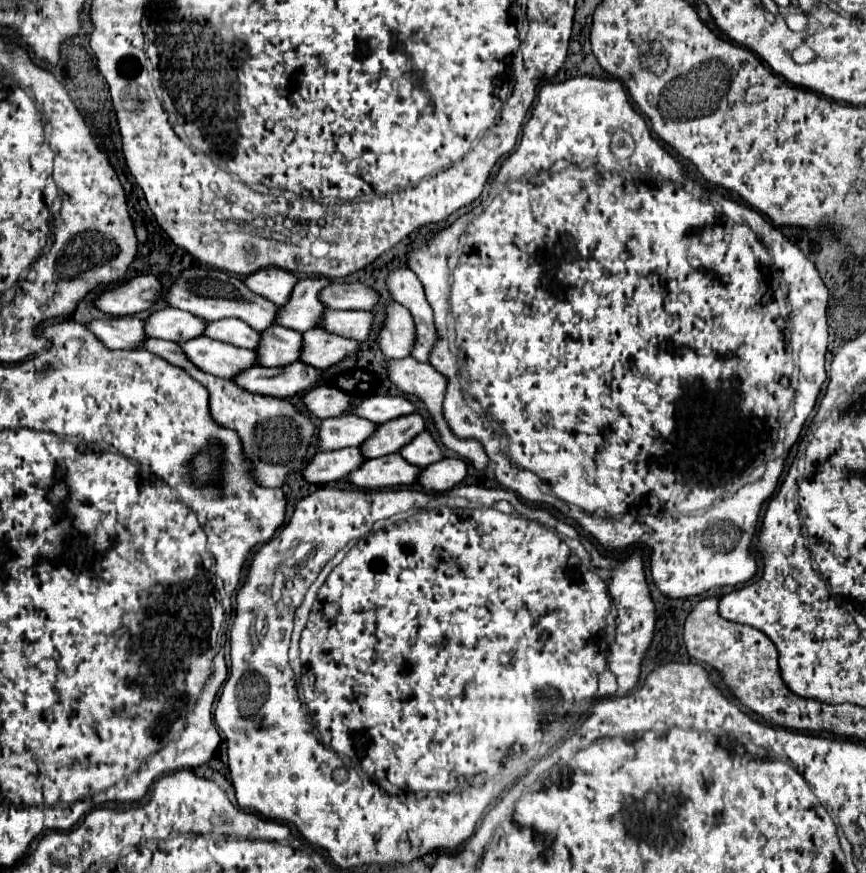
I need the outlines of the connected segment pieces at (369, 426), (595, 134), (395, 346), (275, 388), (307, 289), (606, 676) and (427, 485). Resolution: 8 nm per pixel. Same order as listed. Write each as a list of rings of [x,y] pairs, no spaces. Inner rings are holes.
[[[342,414],[338,418],[322,420],[318,428],[316,450],[330,452],[350,446],[360,446],[374,430],[376,430],[374,422],[368,422],[354,414]]]
[[[576,76],[576,78],[570,78],[570,80],[566,80],[566,82],[556,82],[556,84],[544,84],[542,88],[540,88],[540,92],[538,92],[538,102],[536,102],[536,106],[532,108],[532,116],[530,116],[530,120],[526,122],[526,126],[524,126],[524,130],[522,130],[522,138],[520,138],[520,144],[516,146],[516,150],[502,162],[502,166],[500,166],[500,172],[498,172],[498,176],[494,176],[494,178],[490,181],[490,190],[488,197],[486,198],[486,208],[484,208],[484,212],[480,214],[480,216],[476,216],[470,224],[468,224],[468,230],[466,230],[466,216],[462,216],[458,222],[454,222],[452,226],[448,226],[448,228],[444,228],[444,230],[440,230],[440,232],[434,232],[432,234],[432,238],[430,238],[430,242],[424,246],[424,248],[416,248],[416,250],[412,250],[410,254],[408,254],[408,260],[406,260],[406,266],[418,276],[418,280],[422,282],[422,286],[424,286],[424,294],[426,294],[426,300],[430,302],[430,306],[432,306],[432,310],[434,310],[434,324],[438,326],[438,346],[434,346],[434,350],[430,352],[430,366],[434,366],[438,372],[442,372],[442,376],[446,376],[446,380],[448,380],[448,386],[446,386],[446,398],[444,398],[444,418],[446,418],[446,422],[448,422],[448,426],[450,426],[450,430],[452,430],[452,434],[454,436],[458,436],[458,438],[462,438],[462,440],[470,440],[470,438],[474,438],[474,440],[478,440],[478,442],[482,442],[482,446],[484,446],[484,450],[486,450],[486,454],[488,454],[488,458],[496,464],[496,480],[500,482],[500,486],[504,486],[504,488],[508,488],[508,490],[512,490],[512,492],[518,492],[518,496],[526,502],[530,502],[530,504],[544,504],[544,506],[552,506],[552,508],[556,508],[558,512],[562,512],[566,518],[572,518],[572,520],[576,520],[578,522],[578,526],[584,530],[584,532],[588,532],[592,538],[596,538],[598,540],[598,544],[602,546],[602,548],[606,548],[606,550],[610,550],[610,552],[626,552],[628,548],[646,548],[646,550],[650,550],[650,574],[652,574],[652,580],[654,580],[654,584],[656,584],[656,588],[666,596],[666,598],[692,598],[692,596],[700,596],[700,594],[706,594],[708,590],[712,590],[712,588],[718,588],[718,586],[738,586],[738,584],[746,584],[746,582],[750,582],[754,576],[756,576],[756,572],[758,572],[758,566],[756,566],[756,560],[754,560],[754,554],[752,554],[752,544],[754,544],[754,538],[756,538],[756,524],[758,524],[758,516],[760,516],[760,510],[762,510],[762,504],[774,494],[774,490],[776,490],[776,486],[778,486],[778,478],[780,478],[780,474],[782,474],[782,470],[784,470],[784,458],[778,458],[778,460],[772,460],[772,462],[768,462],[770,458],[774,458],[774,444],[776,444],[776,440],[778,440],[778,428],[780,428],[780,418],[786,414],[786,410],[790,408],[790,404],[792,404],[792,400],[794,400],[794,418],[786,424],[786,448],[790,448],[796,440],[798,440],[798,436],[800,436],[800,432],[802,432],[802,426],[804,426],[804,422],[806,422],[806,418],[810,416],[810,412],[812,412],[812,408],[814,408],[814,404],[816,404],[816,398],[818,398],[818,394],[820,394],[820,388],[822,388],[822,384],[824,384],[824,380],[826,380],[826,370],[824,370],[824,356],[826,356],[826,346],[828,346],[828,322],[826,322],[826,306],[828,306],[828,288],[826,288],[826,284],[822,282],[822,278],[820,278],[820,274],[818,274],[818,270],[816,270],[816,266],[802,254],[802,250],[794,244],[794,242],[790,242],[774,224],[770,224],[760,212],[754,212],[754,210],[748,210],[748,214],[742,214],[742,216],[728,216],[728,212],[724,212],[722,210],[722,204],[728,204],[722,196],[718,196],[716,192],[706,192],[702,184],[698,180],[694,180],[691,178],[688,178],[686,174],[686,168],[684,167],[684,164],[680,164],[672,154],[668,154],[662,146],[660,146],[660,142],[656,140],[656,138],[652,138],[652,132],[650,132],[650,128],[648,128],[648,124],[644,122],[644,118],[632,108],[632,104],[628,102],[628,96],[626,96],[626,92],[624,92],[624,86],[622,86],[622,82],[620,80],[614,80],[614,78],[596,78],[596,76]],[[673,172],[678,172],[677,177],[673,177],[673,179],[670,180],[664,180],[664,178],[670,178],[669,176],[673,177]],[[466,232],[466,244],[468,244],[468,250],[460,256],[460,260],[458,260],[458,264],[456,264],[456,268],[454,268],[454,286],[450,288],[450,270],[448,270],[448,266],[446,266],[446,258],[448,258],[448,254],[450,252],[454,252],[454,250],[458,247],[458,238],[460,238],[460,234],[464,234]],[[770,254],[774,256],[774,262],[776,264],[782,264],[782,270],[774,264],[770,264]],[[782,282],[786,282],[788,286],[790,286],[790,294],[788,294],[788,298],[784,296],[784,290],[782,290]],[[450,306],[452,306],[452,316],[454,316],[454,328],[456,328],[456,348],[458,348],[458,352],[456,352],[456,358],[458,358],[458,362],[456,362],[456,358],[454,358],[454,352],[450,350],[450,340],[448,340],[448,336],[446,336],[446,320],[449,319],[450,316]],[[792,342],[800,342],[800,360],[798,360],[798,368],[800,368],[800,384],[798,384],[798,388],[796,388],[796,396],[794,396],[794,388],[790,388],[790,376],[792,376],[792,372],[794,372],[794,358],[792,358],[792,348],[790,348],[790,344]],[[458,364],[462,366],[462,374],[466,376],[466,382],[470,382],[470,386],[468,386],[468,394],[482,406],[482,412],[486,412],[486,414],[490,414],[490,418],[498,424],[498,428],[504,432],[504,434],[508,434],[508,456],[506,456],[506,438],[504,436],[498,436],[498,428],[494,426],[494,422],[490,422],[490,418],[486,416],[486,414],[482,414],[482,412],[474,412],[468,404],[466,404],[466,396],[464,396],[464,392],[462,392],[462,382],[460,382],[460,374],[458,374]],[[546,482],[548,486],[550,486],[550,490],[554,492],[554,496],[542,496],[543,493],[540,489],[540,483]]]
[[[398,302],[384,306],[384,322],[378,334],[378,346],[386,358],[410,356],[414,344],[414,322],[410,312]]]
[[[290,362],[290,366],[250,366],[250,370],[242,370],[232,378],[238,386],[248,392],[262,394],[262,396],[296,396],[312,386],[316,386],[322,376],[320,370],[306,366],[302,362]]]
[[[300,280],[292,294],[290,300],[278,308],[278,326],[292,328],[298,332],[306,332],[316,326],[318,318],[324,312],[324,306],[318,300],[318,292],[328,286],[328,280]]]
[[[606,668],[606,671],[600,675],[598,682],[598,689],[610,689],[610,693],[606,696],[598,696],[598,697],[610,697],[614,696],[617,691],[617,681],[616,677],[613,673],[610,672],[609,668]],[[605,681],[605,682],[600,682]]]
[[[444,458],[434,462],[418,474],[418,484],[426,492],[448,492],[466,476],[466,464],[460,458]]]

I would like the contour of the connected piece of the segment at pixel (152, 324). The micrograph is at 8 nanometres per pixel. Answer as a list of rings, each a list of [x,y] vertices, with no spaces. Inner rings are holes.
[[[162,308],[162,310],[154,310],[144,320],[144,326],[146,326],[146,332],[150,334],[150,338],[184,342],[184,340],[202,336],[206,322],[202,318],[196,318],[194,314],[188,314],[178,308]]]

